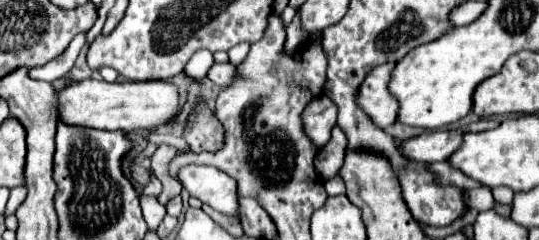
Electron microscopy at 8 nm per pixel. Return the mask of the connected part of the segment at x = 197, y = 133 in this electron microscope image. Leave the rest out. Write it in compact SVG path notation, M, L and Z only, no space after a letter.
M199 105L195 113L189 117L189 127L185 129L183 139L191 147L193 153L201 151L219 151L225 143L225 129L215 119L213 111L209 111L205 105Z

